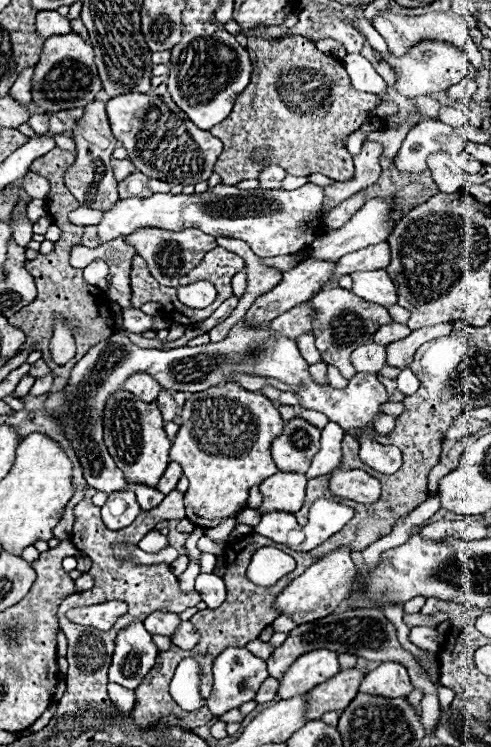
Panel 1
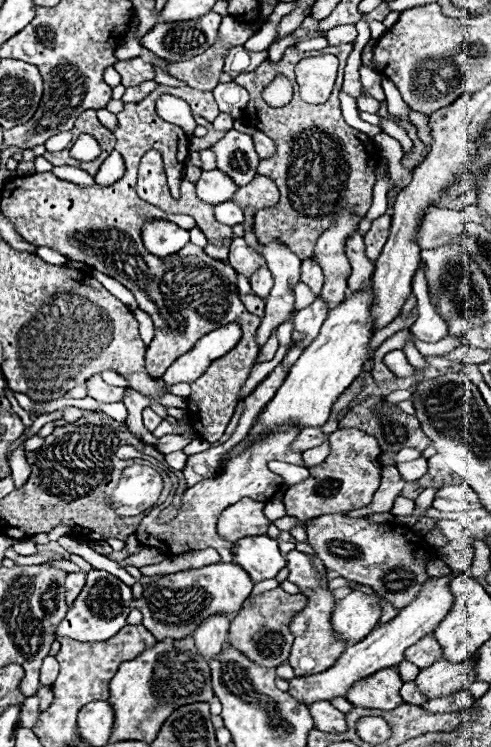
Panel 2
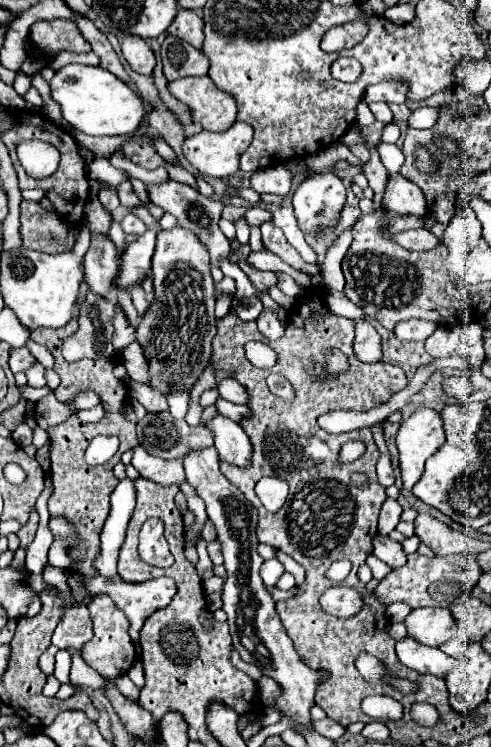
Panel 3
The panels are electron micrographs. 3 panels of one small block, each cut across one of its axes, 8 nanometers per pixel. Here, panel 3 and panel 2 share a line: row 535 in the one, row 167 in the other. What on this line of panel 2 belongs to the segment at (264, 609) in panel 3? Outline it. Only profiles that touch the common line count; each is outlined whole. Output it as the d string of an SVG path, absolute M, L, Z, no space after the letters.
M228 130L224 138L210 146L210 150L216 154L218 170L224 170L224 174L228 174L236 184L244 186L244 182L250 182L256 176L260 158L248 134Z

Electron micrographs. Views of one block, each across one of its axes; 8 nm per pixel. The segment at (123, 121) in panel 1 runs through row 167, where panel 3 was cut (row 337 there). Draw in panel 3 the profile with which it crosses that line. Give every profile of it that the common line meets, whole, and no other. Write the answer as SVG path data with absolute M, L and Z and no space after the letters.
M184 228L162 230L156 240L156 252L152 258L152 276L154 276L154 300L146 314L140 318L136 328L136 342L142 346L148 360L148 386L164 396L172 392L190 392L196 380L210 364L212 338L216 336L216 316L214 316L214 280L210 274L210 256L202 242Z

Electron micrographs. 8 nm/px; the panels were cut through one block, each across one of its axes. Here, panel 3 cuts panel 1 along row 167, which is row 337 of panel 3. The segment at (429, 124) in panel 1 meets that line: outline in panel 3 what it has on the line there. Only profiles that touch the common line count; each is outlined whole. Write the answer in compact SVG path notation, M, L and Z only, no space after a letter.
M406 320L406 322L400 322L396 326L394 334L400 340L418 342L418 340L426 340L434 330L436 330L434 322L428 322L428 320Z

